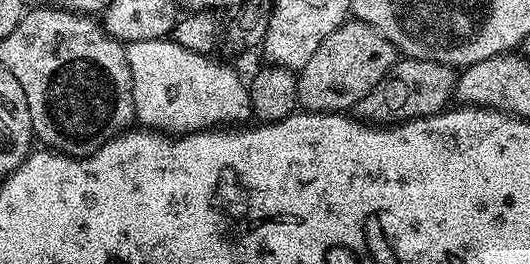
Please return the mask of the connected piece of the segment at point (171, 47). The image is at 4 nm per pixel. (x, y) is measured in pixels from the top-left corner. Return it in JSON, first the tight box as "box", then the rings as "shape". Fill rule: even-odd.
{"box":[126,37,251,137],"shape":[[[170,37],[129,44],[126,47],[126,56],[132,73],[132,101],[136,119],[143,128],[177,137],[188,135],[191,131],[214,129],[219,125],[242,125],[251,118],[247,80],[242,80],[228,64],[221,63],[215,57],[184,49],[184,45],[174,42]]]}

